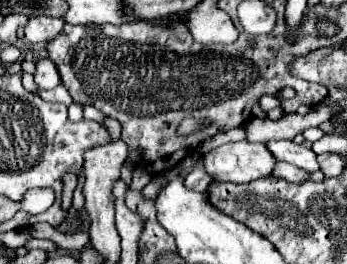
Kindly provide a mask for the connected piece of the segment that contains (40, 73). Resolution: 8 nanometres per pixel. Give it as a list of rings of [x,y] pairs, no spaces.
[[[46,57],[40,59],[36,63],[36,85],[40,89],[54,89],[56,85],[60,85],[60,79],[58,79],[58,69],[54,67],[54,63],[50,63],[50,58]]]

